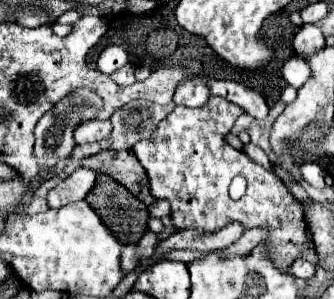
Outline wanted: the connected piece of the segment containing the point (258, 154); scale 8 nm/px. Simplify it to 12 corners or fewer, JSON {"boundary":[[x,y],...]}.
{"boundary":[[246,144],[244,152],[270,170],[266,152],[254,144]]}

